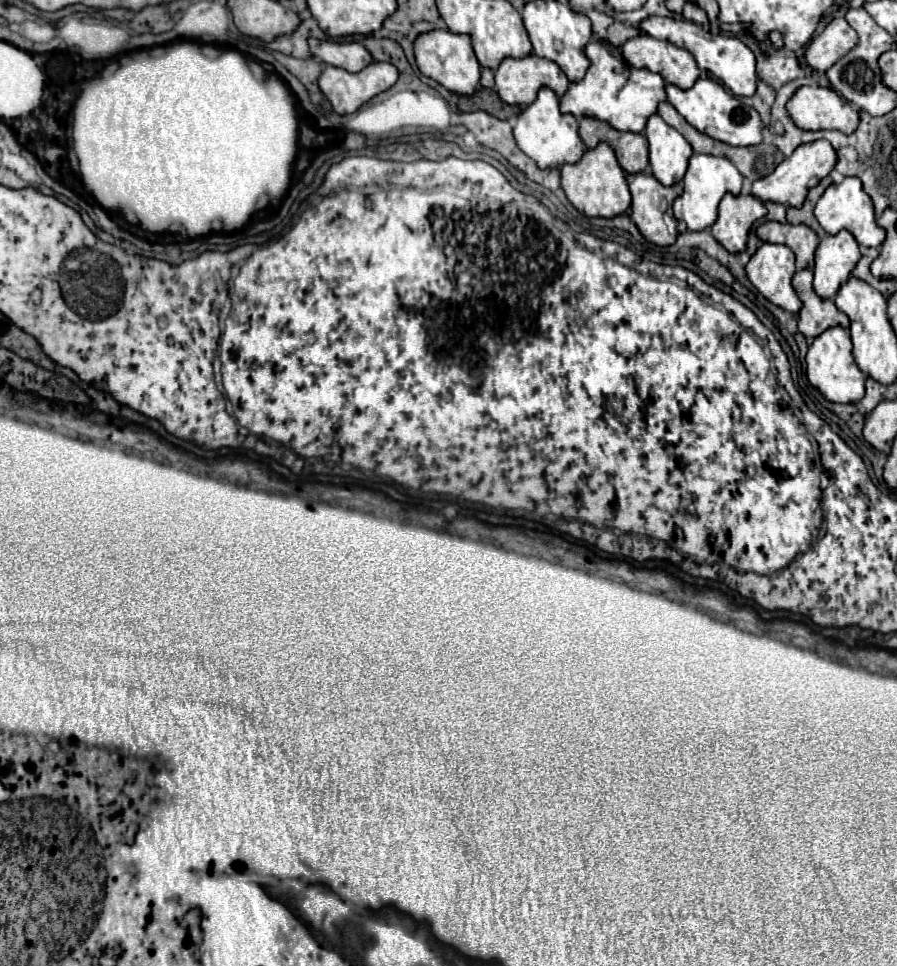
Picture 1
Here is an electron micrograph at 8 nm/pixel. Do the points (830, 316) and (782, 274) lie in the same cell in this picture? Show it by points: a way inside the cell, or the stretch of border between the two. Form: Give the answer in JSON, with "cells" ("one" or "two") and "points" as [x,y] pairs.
{"cells":"two","points":[[797,271],[792,278],[792,286],[802,301],[802,309],[797,315]]}

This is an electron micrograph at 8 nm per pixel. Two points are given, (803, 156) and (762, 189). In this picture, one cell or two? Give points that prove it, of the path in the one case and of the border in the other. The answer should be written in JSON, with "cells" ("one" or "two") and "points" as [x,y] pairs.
{"cells":"one","points":[[775,190]]}

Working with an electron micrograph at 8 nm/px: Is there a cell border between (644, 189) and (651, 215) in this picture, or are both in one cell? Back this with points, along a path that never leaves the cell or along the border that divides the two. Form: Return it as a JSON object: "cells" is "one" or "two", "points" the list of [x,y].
{"cells":"one","points":[[646,198]]}

